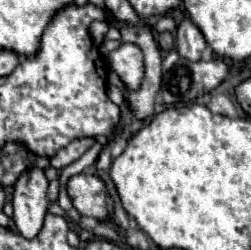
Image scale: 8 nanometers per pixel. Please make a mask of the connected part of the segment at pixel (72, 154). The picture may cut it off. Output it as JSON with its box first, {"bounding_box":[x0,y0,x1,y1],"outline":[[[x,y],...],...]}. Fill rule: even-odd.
{"bounding_box":[51,138,95,170],"outline":[[[79,138],[79,140],[71,142],[69,146],[61,148],[61,150],[51,158],[51,166],[57,168],[57,170],[63,170],[67,164],[79,160],[93,144],[95,144],[93,138]]]}

